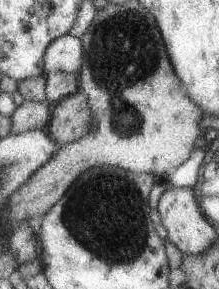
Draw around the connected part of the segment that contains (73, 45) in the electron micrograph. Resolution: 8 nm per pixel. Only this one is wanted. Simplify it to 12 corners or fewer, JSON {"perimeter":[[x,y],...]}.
{"perimeter":[[65,34],[47,48],[45,70],[79,74],[81,37]]}

